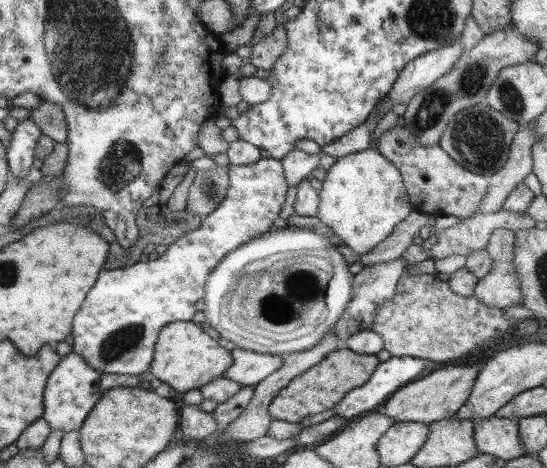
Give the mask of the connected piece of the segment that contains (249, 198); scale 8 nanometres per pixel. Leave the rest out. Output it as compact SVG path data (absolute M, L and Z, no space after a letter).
M259 158L255 163L247 165L228 164L226 169L228 181L226 197L213 212L202 217L197 229L177 237L153 261L143 259L125 269L113 269L113 271L101 269L99 271L95 285L89 289L83 305L73 317L73 329L71 329L74 339L72 351L79 357L83 357L83 361L91 369L100 374L139 375L143 373L151 363L153 345L155 345L159 329L171 322L192 321L195 311L200 309L205 280L208 279L221 258L250 239L269 231L273 220L278 217L288 188L280 160Z

